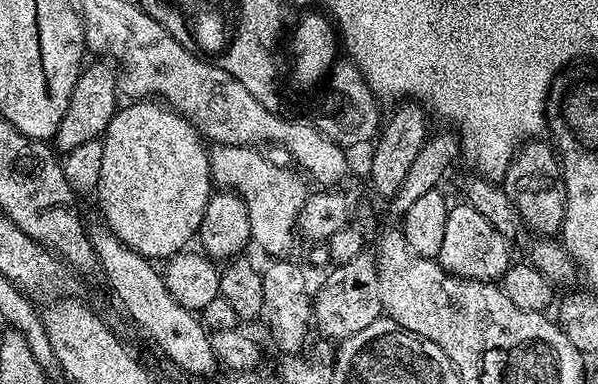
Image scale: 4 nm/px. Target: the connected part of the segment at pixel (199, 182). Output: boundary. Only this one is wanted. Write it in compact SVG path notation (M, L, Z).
M133 100L125 105L109 121L103 138L103 169L99 171L95 199L105 225L127 248L150 260L168 260L182 253L201 227L211 193L207 146L188 119L160 101Z

